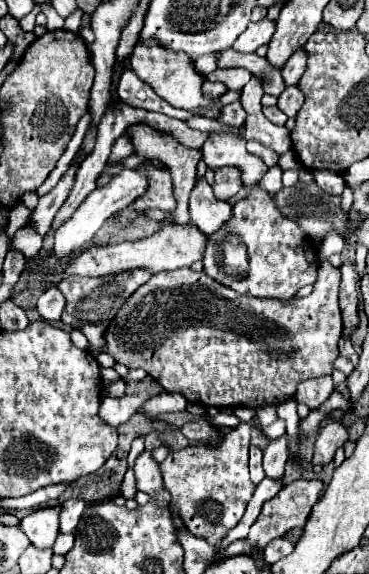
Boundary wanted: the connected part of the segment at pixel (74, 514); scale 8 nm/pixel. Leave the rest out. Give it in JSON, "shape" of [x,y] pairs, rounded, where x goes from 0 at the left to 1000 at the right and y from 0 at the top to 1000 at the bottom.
{"shape":[[[184,869],[184,873],[173,873],[168,894],[163,894],[163,929],[201,929],[228,883],[233,883],[228,869]]]}

